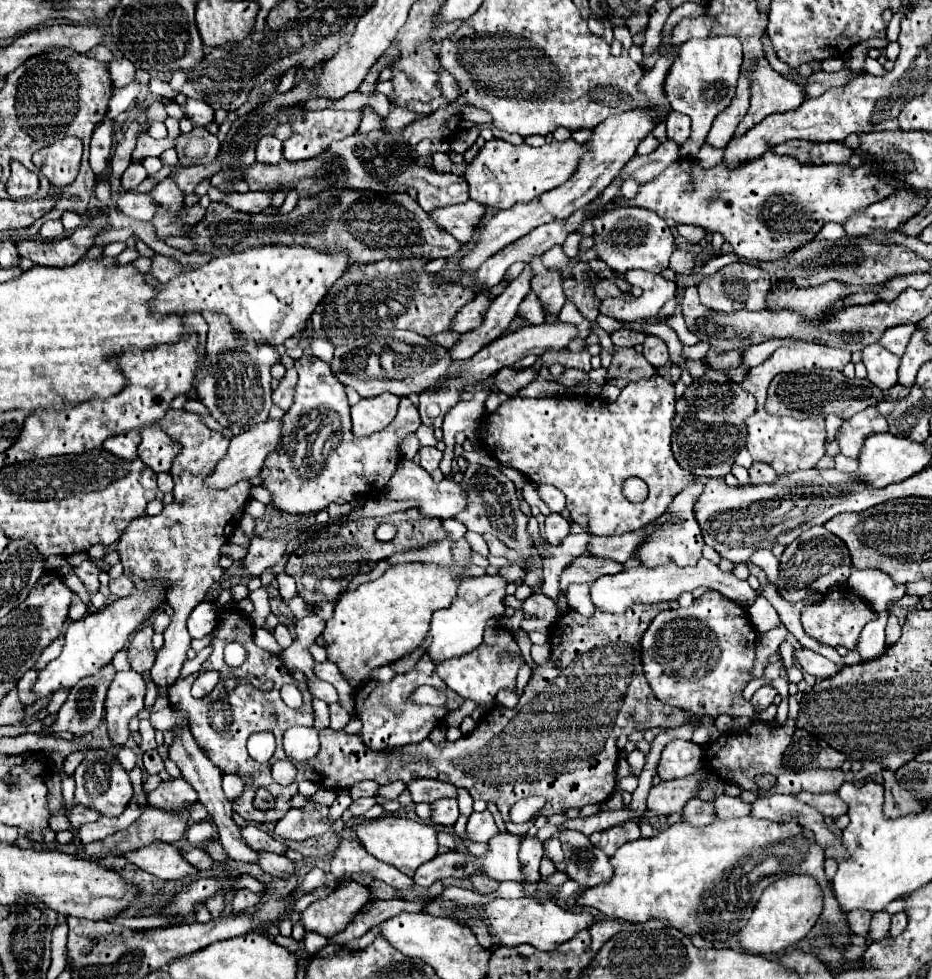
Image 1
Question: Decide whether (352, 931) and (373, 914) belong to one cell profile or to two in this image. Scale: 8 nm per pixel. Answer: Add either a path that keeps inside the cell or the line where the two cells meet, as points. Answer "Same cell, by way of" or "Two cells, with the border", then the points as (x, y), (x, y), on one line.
Same cell, by way of (359, 921)

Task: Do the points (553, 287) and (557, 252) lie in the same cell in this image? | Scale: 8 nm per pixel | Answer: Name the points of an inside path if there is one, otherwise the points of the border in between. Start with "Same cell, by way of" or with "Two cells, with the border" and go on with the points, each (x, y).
Two cells, with the border (541, 255), (542, 261), (545, 263), (545, 266), (548, 266), (550, 269), (559, 269), (561, 271)

